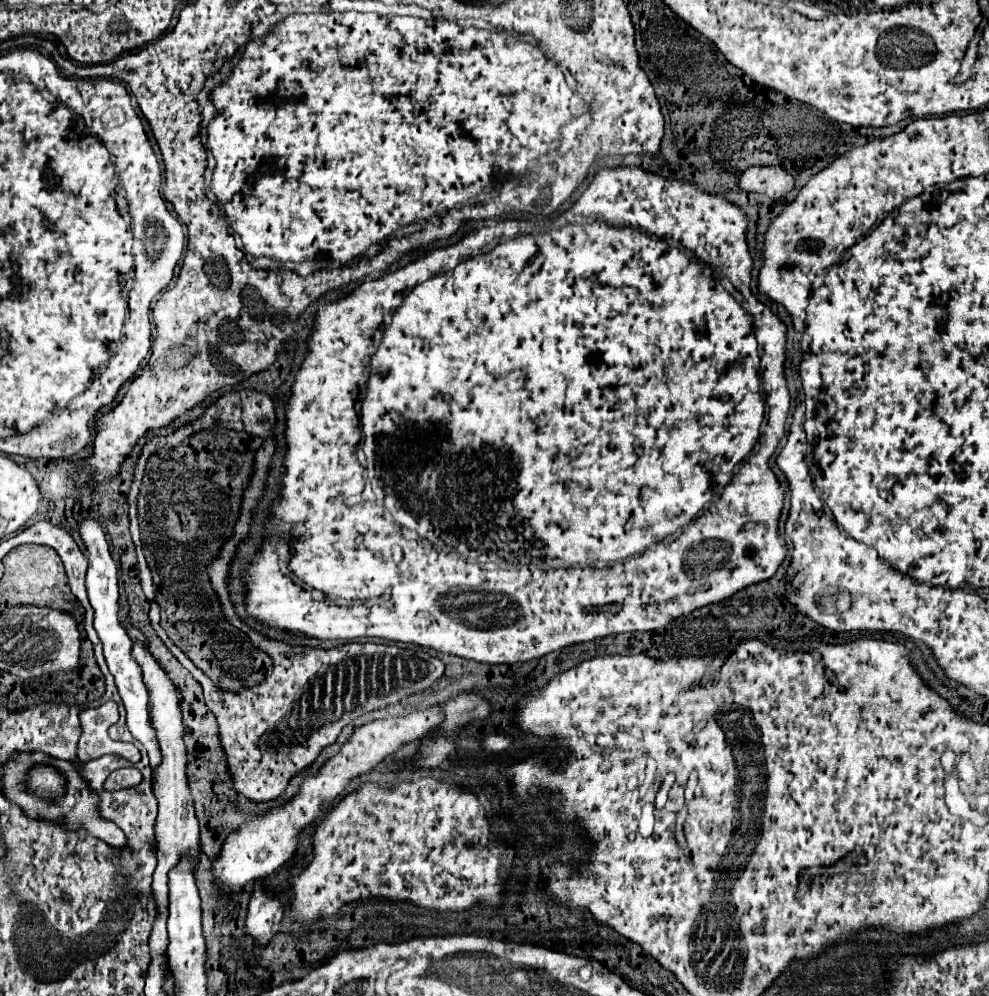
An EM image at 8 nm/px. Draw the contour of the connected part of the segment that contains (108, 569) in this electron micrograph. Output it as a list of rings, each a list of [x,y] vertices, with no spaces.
[[[86,518],[84,524],[80,526],[80,536],[86,544],[86,556],[88,556],[88,574],[86,574],[86,588],[88,588],[88,598],[90,604],[96,612],[94,618],[94,628],[104,644],[104,658],[106,664],[116,680],[118,692],[122,696],[124,708],[128,712],[128,730],[134,734],[136,740],[140,740],[148,752],[148,760],[150,760],[150,768],[156,770],[156,766],[160,764],[160,746],[156,746],[156,734],[152,734],[152,724],[148,722],[148,686],[144,686],[144,676],[140,674],[140,664],[132,658],[132,640],[128,638],[126,630],[122,628],[120,620],[118,620],[118,566],[110,556],[108,550],[108,542],[104,536],[104,530],[100,526],[100,522]]]

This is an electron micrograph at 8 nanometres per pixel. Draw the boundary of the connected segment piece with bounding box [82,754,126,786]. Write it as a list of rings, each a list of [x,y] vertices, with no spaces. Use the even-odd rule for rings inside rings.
[[[102,756],[102,758],[96,758],[96,760],[92,760],[92,762],[86,762],[84,764],[84,768],[82,768],[82,774],[84,774],[84,778],[90,782],[90,784],[104,784],[104,780],[106,780],[106,776],[112,772],[112,770],[116,770],[116,768],[122,768],[124,766],[124,762],[126,760],[122,760],[122,758],[118,758],[118,756]]]

